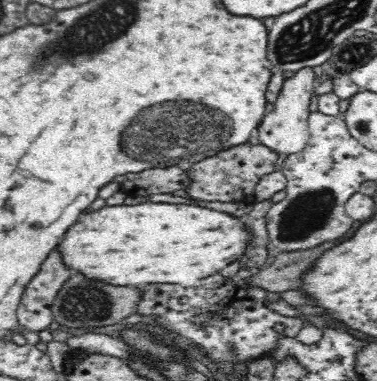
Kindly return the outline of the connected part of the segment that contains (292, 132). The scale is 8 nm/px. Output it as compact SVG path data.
M303 67L296 71L292 77L287 78L283 83L283 91L279 93L277 99L273 103L273 109L263 116L262 122L258 127L258 140L264 147L275 151L277 155L285 154L286 156L299 154L305 150L310 142L310 129L308 128L309 102L316 84L316 70L312 67Z

